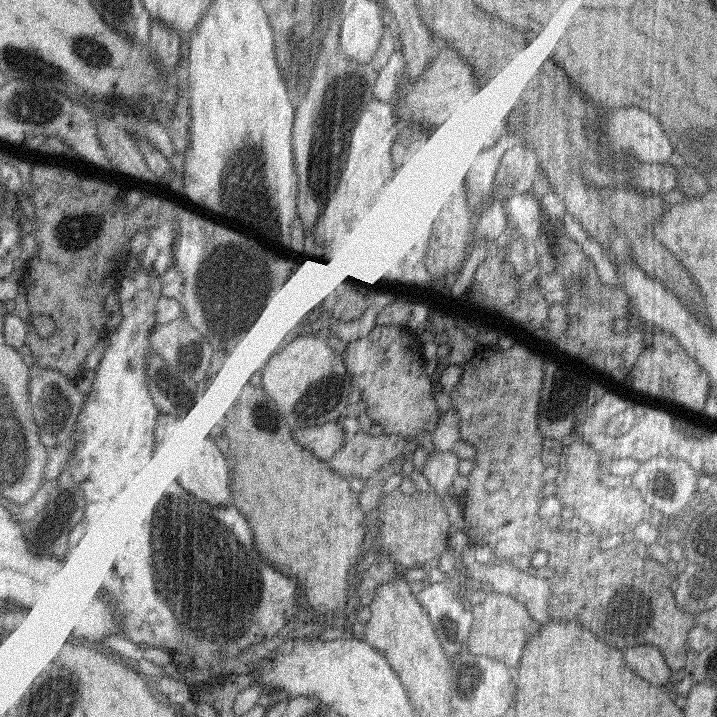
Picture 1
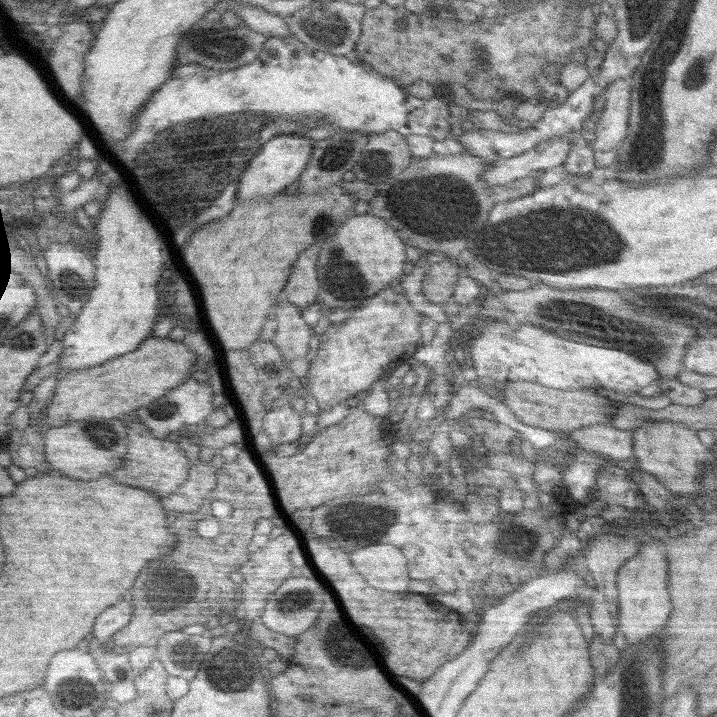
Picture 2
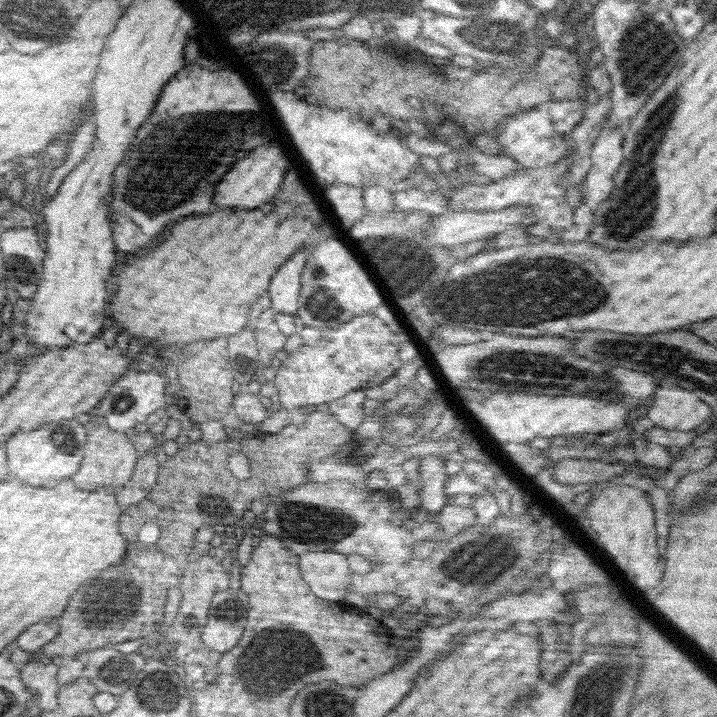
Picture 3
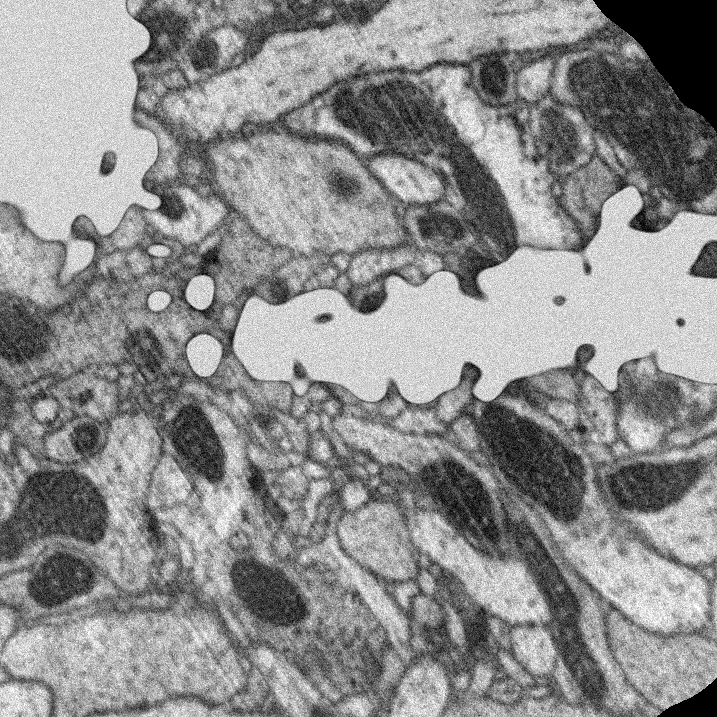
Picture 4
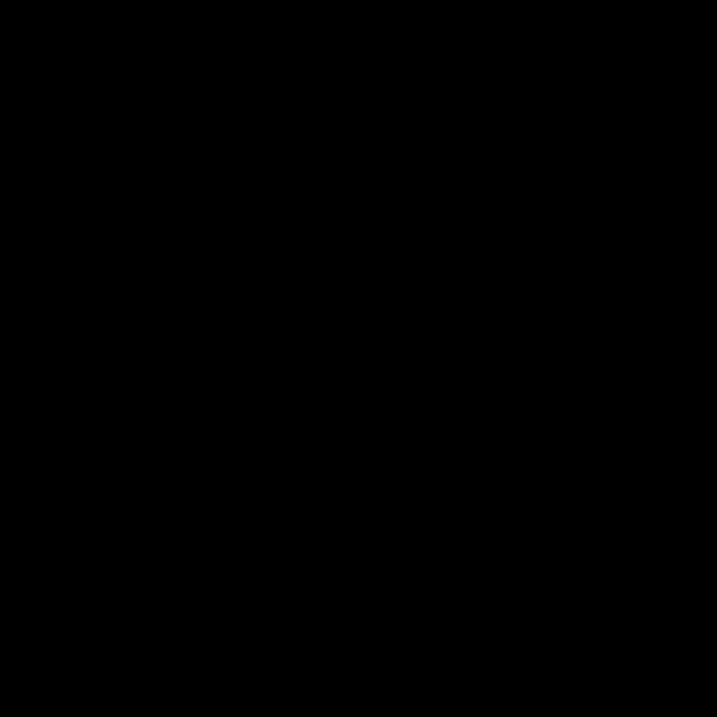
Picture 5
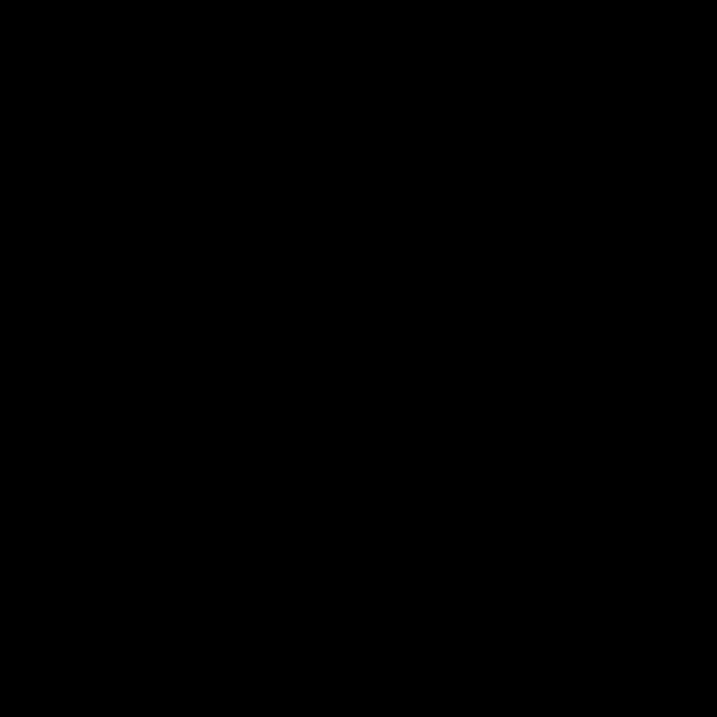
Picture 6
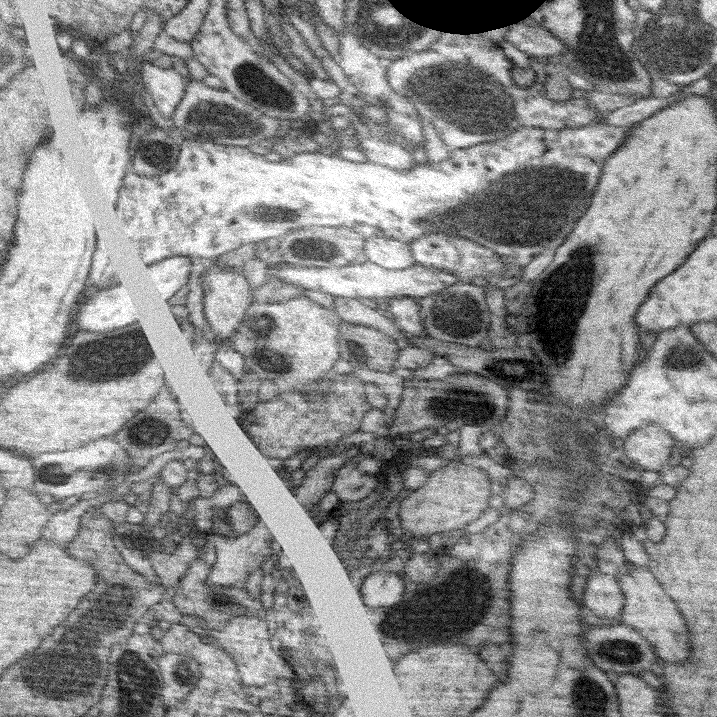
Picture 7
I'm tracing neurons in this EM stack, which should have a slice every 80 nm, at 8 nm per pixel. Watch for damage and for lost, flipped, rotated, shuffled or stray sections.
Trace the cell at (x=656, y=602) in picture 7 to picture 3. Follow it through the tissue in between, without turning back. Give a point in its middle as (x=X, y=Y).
(x=626, y=522)

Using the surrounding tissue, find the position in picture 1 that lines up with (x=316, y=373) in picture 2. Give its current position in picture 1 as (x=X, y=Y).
(x=397, y=428)

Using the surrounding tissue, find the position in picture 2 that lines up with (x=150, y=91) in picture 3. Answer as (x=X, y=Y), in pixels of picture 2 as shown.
(x=147, y=105)

